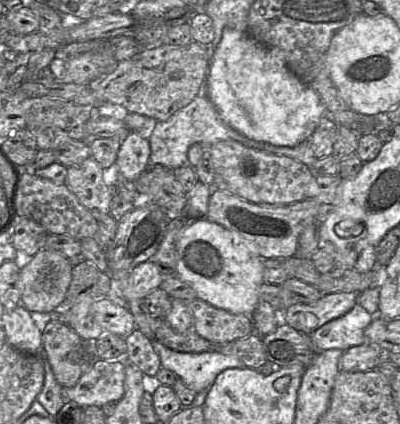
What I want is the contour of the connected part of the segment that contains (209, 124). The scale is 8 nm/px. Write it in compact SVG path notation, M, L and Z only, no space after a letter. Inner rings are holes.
M196 96L188 105L176 111L165 121L157 121L149 131L150 164L160 164L170 169L178 169L188 164L187 153L191 145L199 143L209 147L217 141L236 140L243 145L257 150L267 151L276 155L288 156L310 168L317 160L308 141L296 146L274 146L266 142L252 140L226 124L220 117L217 109L207 96Z

